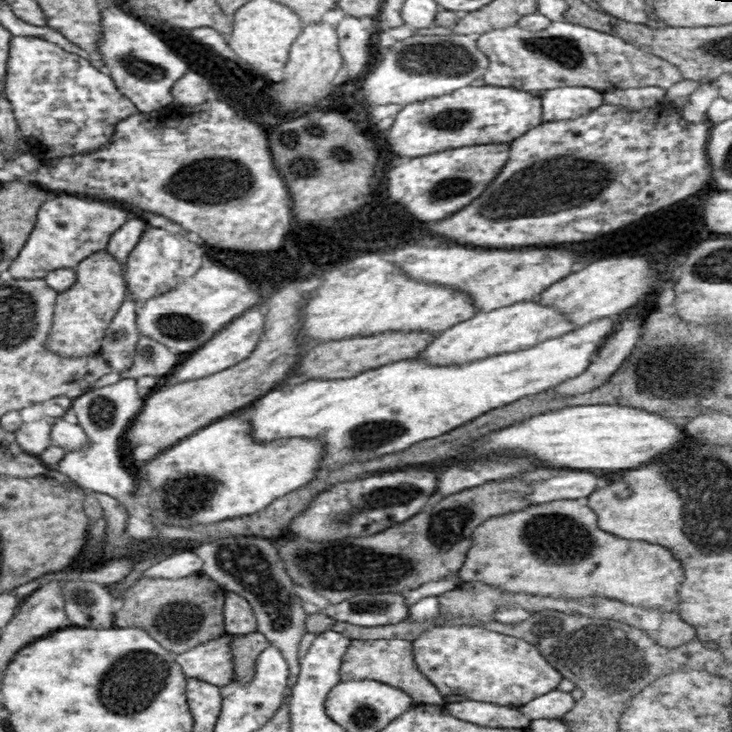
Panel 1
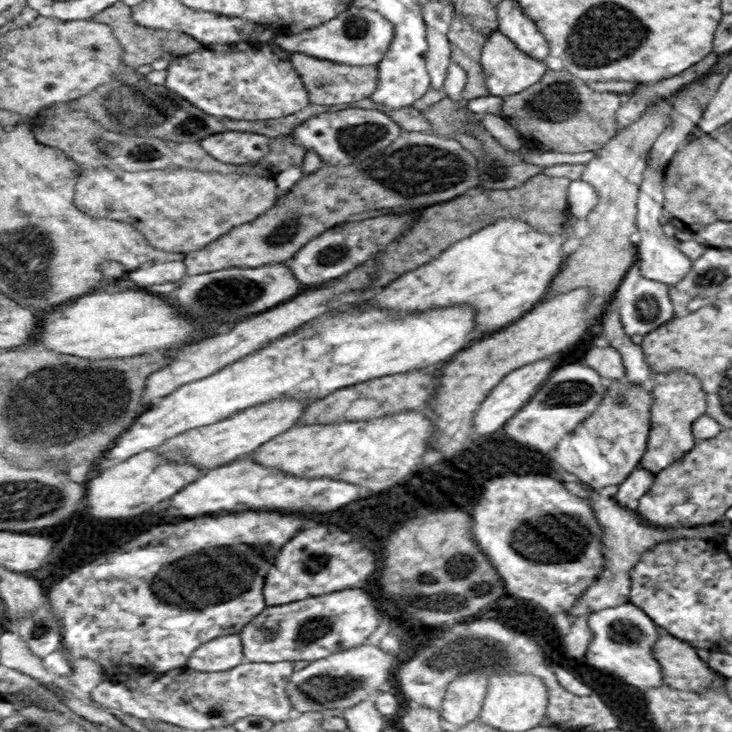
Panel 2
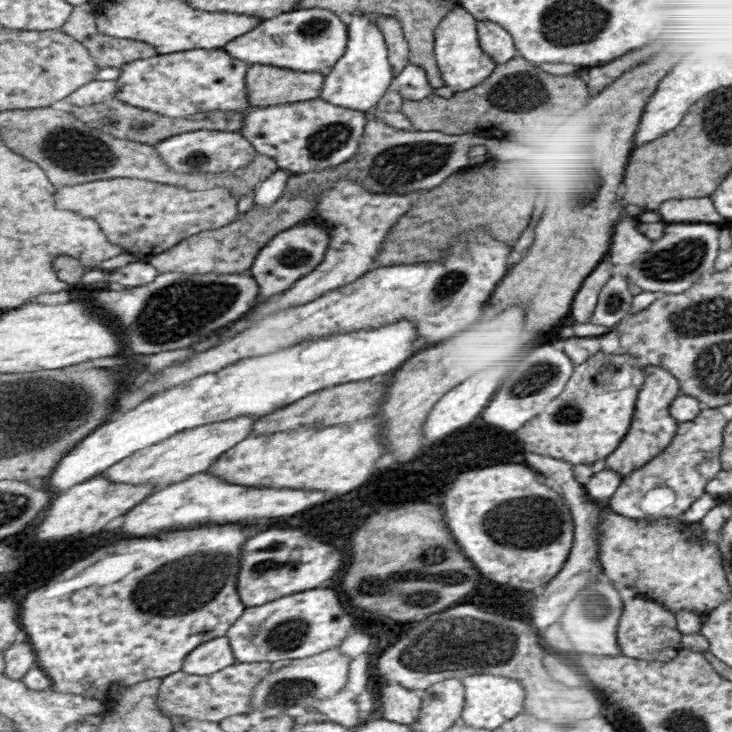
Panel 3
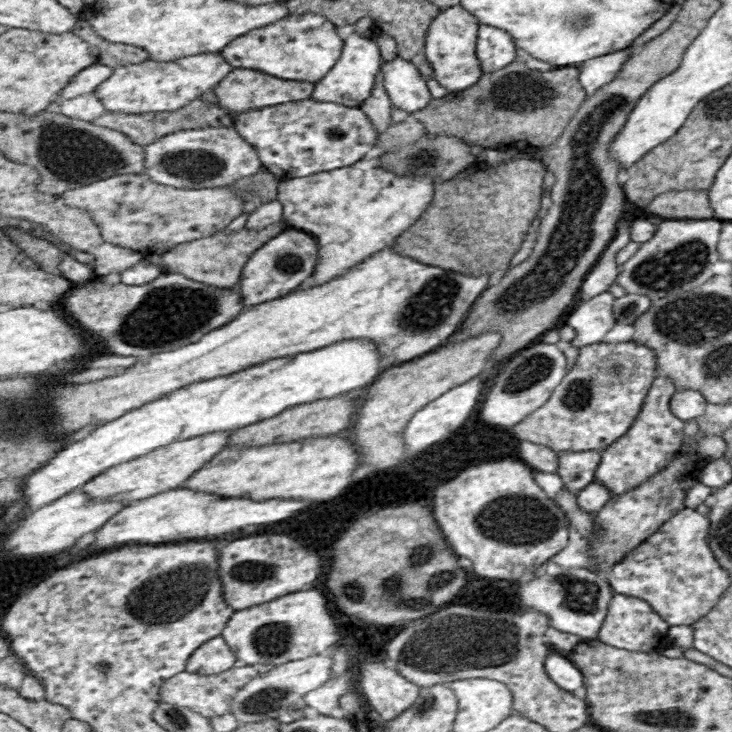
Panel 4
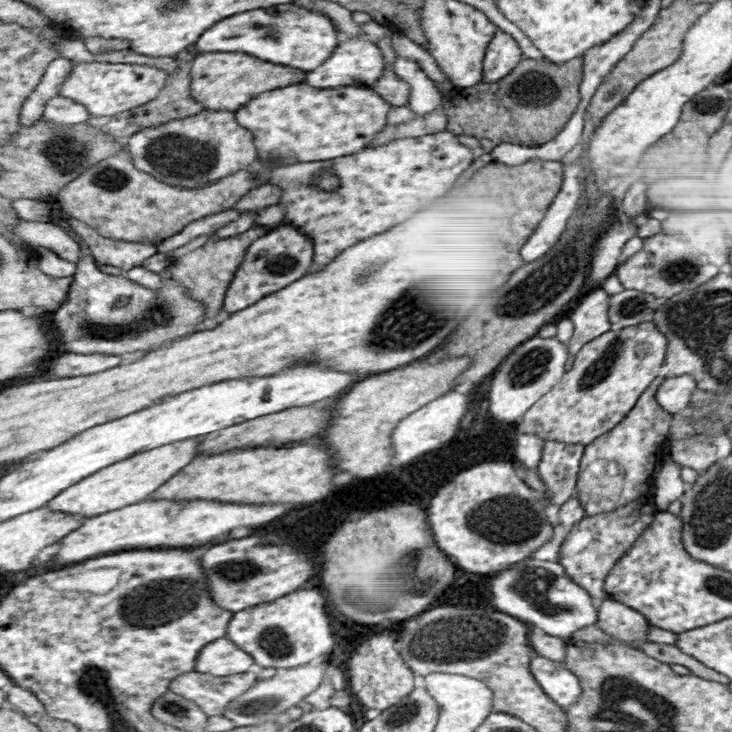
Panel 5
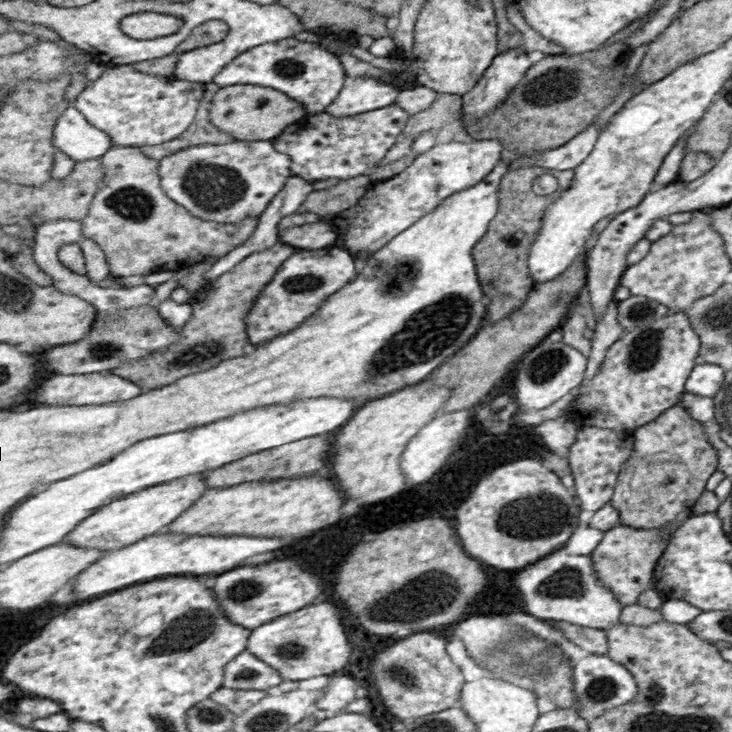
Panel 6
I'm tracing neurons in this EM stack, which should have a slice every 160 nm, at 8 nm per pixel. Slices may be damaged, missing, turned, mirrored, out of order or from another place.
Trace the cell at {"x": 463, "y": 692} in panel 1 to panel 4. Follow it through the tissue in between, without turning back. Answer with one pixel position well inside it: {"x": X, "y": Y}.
{"x": 152, "y": 87}

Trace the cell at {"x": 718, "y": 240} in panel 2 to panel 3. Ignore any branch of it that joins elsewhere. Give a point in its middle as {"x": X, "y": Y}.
{"x": 699, "y": 210}

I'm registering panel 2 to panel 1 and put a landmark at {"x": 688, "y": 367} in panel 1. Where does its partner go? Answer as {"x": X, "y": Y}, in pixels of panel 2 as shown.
{"x": 71, "y": 399}

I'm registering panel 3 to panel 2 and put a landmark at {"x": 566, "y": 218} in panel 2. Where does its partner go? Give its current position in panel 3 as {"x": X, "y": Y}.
{"x": 534, "y": 206}

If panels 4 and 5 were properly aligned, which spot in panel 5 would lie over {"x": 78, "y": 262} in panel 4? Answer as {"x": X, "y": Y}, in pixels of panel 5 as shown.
{"x": 85, "y": 256}

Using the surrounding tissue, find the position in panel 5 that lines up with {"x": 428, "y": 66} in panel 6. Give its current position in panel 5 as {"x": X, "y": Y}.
{"x": 424, "y": 51}

